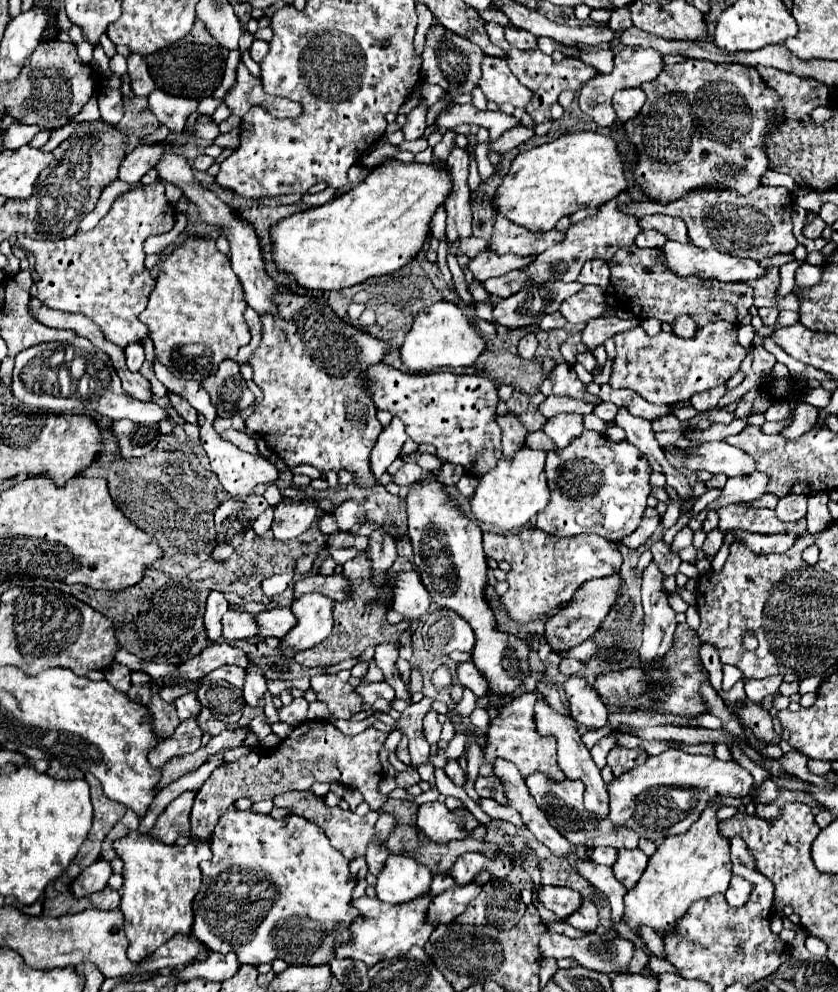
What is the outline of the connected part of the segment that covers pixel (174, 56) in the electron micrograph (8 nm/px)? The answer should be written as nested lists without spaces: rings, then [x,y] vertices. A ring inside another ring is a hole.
[[[196,19],[192,31],[184,39],[176,41],[166,51],[160,51],[160,57],[158,57],[158,51],[148,55],[146,63],[148,63],[148,71],[158,89],[162,89],[170,95],[192,97],[192,99],[200,101],[204,97],[210,97],[216,91],[216,87],[220,85],[224,67],[226,67],[226,57],[228,57],[228,51],[224,47],[220,47],[214,41],[214,37],[206,31],[202,21]]]

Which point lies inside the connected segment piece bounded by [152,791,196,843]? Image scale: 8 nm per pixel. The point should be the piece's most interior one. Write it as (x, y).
(174, 823)

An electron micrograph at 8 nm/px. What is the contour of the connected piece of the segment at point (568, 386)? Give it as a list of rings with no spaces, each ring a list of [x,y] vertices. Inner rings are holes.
[[[560,363],[554,367],[554,371],[546,377],[546,381],[542,383],[540,391],[548,397],[548,395],[566,395],[566,397],[574,397],[574,399],[582,399],[588,403],[600,403],[598,397],[586,393],[584,383],[578,379],[576,371],[572,365]]]

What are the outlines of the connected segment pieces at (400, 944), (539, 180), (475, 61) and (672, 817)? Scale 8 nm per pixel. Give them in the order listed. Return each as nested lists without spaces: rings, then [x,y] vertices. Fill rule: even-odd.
[[[432,895],[418,897],[418,901],[406,901],[406,905],[390,905],[384,901],[378,901],[376,897],[360,897],[351,901],[362,914],[352,925],[352,943],[350,945],[336,945],[334,955],[338,959],[358,959],[364,961],[368,967],[384,961],[384,959],[396,959],[410,951],[410,947],[418,945],[424,947],[430,933],[434,931],[434,925],[426,923],[428,905],[432,901]]]
[[[592,131],[566,133],[514,159],[510,173],[498,187],[494,207],[516,225],[530,231],[550,231],[562,217],[584,207],[600,207],[626,191],[626,187],[624,161],[612,137]]]
[[[432,25],[426,33],[426,43],[424,43],[424,53],[422,53],[422,79],[426,83],[434,83],[434,85],[440,85],[448,95],[450,95],[450,101],[438,101],[434,103],[434,107],[428,111],[428,125],[434,125],[434,119],[436,115],[452,105],[452,99],[460,93],[470,93],[472,87],[478,85],[480,81],[480,63],[484,59],[484,53],[482,49],[478,49],[474,43],[466,41],[464,37],[458,37],[454,33],[448,33],[444,27],[440,25]],[[456,87],[460,87],[460,91],[454,91]]]
[[[664,751],[650,757],[644,765],[634,767],[608,785],[610,815],[614,825],[630,827],[642,837],[660,845],[666,837],[686,833],[706,805],[716,797],[748,797],[752,775],[736,761],[718,761],[708,755],[690,755],[684,751]]]

